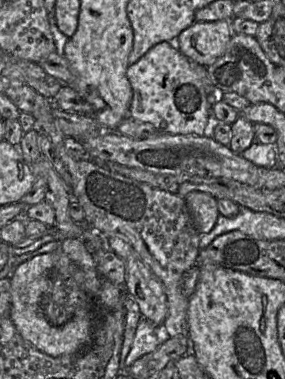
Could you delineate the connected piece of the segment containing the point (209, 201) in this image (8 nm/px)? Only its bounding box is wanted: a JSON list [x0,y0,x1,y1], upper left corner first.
[185,191,220,234]

